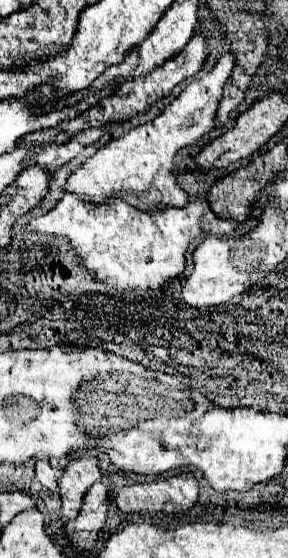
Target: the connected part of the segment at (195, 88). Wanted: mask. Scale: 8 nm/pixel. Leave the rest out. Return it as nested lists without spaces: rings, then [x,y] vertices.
[[[224,54],[218,64],[200,78],[192,80],[170,106],[162,110],[152,122],[140,124],[132,128],[124,138],[110,140],[102,146],[94,156],[90,156],[74,174],[66,180],[64,190],[78,192],[78,196],[90,202],[104,202],[108,198],[124,198],[130,200],[134,208],[140,210],[156,210],[168,206],[184,206],[188,202],[188,194],[178,184],[176,174],[172,170],[176,162],[176,154],[202,136],[210,134],[216,128],[216,112],[222,100],[222,90],[226,80],[234,70],[236,58],[234,54]]]

